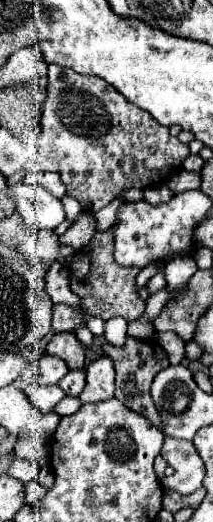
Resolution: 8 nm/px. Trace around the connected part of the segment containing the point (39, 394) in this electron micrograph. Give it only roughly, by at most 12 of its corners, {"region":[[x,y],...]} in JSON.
{"region":[[21,385],[39,413],[53,411],[65,397],[53,387]]}

